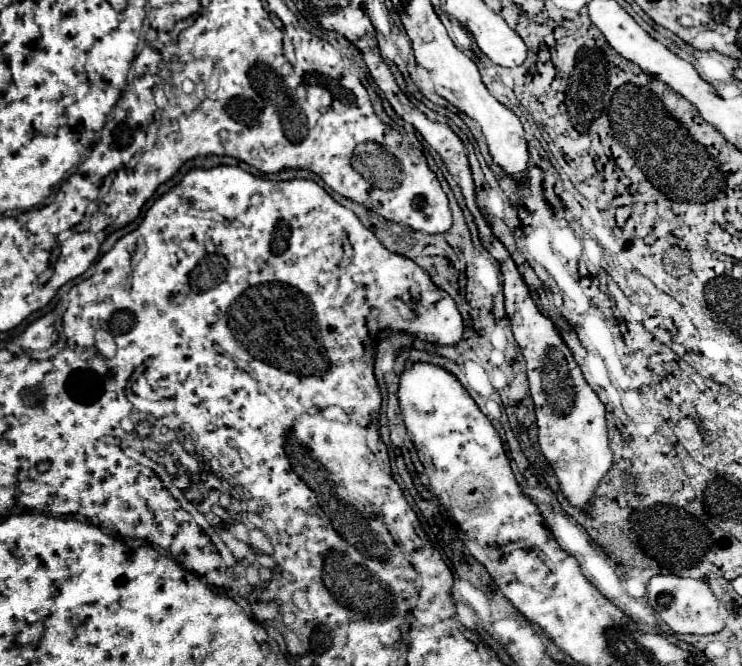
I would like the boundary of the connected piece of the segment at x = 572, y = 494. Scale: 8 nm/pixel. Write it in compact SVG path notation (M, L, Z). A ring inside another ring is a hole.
M477 211L475 223L483 247L499 261L503 273L503 291L505 291L505 309L511 319L515 341L527 363L527 377L531 387L531 397L535 401L537 425L539 425L539 445L547 461L551 463L563 495L571 505L585 509L593 497L597 483L611 469L613 457L607 445L607 421L605 407L597 393L585 381L579 365L575 363L569 347L565 345L559 329L547 319L531 299L529 287L525 285L521 273L517 271L515 261L511 259L505 245L493 235L491 225Z

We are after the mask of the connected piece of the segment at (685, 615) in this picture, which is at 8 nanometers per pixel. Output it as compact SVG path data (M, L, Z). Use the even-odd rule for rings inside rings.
M655 575L647 587L647 599L659 617L671 627L673 633L695 633L713 635L719 633L725 623L719 617L717 597L711 593L709 585L699 579L685 579L677 575Z

